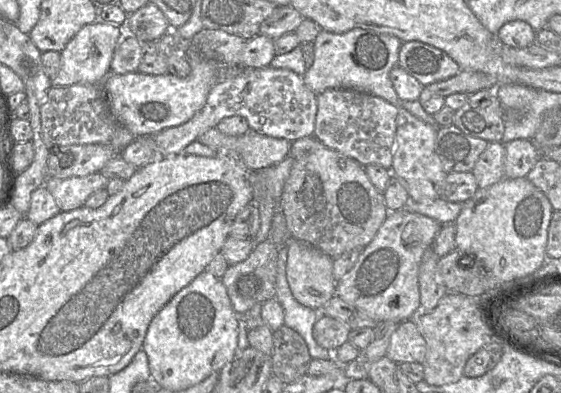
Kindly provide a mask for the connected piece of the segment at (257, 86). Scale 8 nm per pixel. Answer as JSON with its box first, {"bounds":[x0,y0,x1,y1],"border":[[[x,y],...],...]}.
{"bounds":[153,66,317,157],"border":[[[270,66],[243,69],[237,74],[220,79],[210,90],[206,103],[187,122],[163,129],[153,138],[163,157],[180,153],[187,145],[216,127],[226,117],[244,117],[251,130],[274,138],[296,141],[314,136],[317,114],[317,95],[304,83],[303,77],[292,70]]]}

